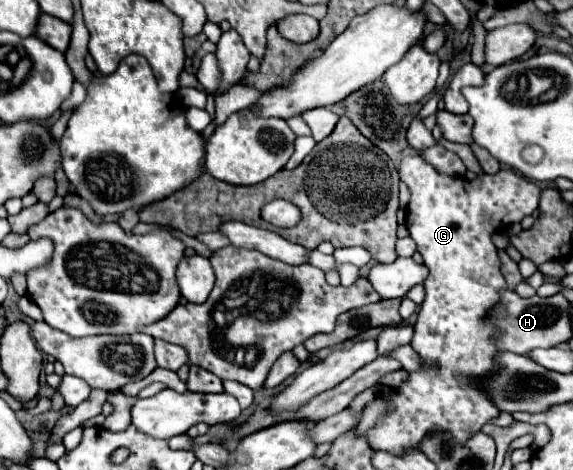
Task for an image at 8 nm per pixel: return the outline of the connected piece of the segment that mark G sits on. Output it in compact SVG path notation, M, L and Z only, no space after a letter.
M418 153L402 160L399 177L412 191L406 207L406 227L424 257L424 265L430 269L424 281L426 299L420 307L410 345L426 363L436 367L410 373L406 383L386 395L392 399L394 411L368 431L368 443L390 453L418 447L422 435L430 429L450 431L464 443L464 439L500 413L474 381L462 377L484 377L494 369L494 355L500 353L492 343L494 327L482 321L498 303L498 291L506 289L490 235L532 215L540 195L536 183L512 169L464 181L462 177L446 177L434 171Z

